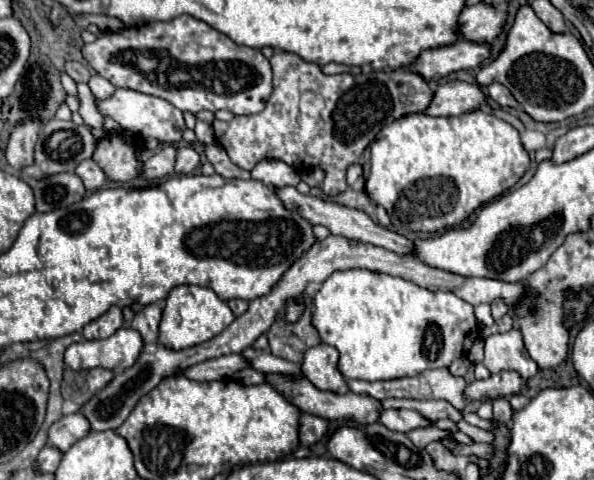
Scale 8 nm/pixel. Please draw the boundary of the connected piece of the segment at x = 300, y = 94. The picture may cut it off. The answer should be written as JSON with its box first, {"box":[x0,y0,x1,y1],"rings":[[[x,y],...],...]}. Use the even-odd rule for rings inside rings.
{"box":[213,52,435,196],"rings":[[[275,52],[269,62],[273,66],[273,94],[265,110],[253,116],[235,116],[229,122],[215,120],[213,122],[215,142],[223,146],[231,162],[243,170],[253,170],[253,166],[265,158],[281,160],[293,166],[295,170],[303,170],[307,166],[319,166],[325,172],[325,180],[321,184],[325,196],[337,196],[347,190],[345,180],[347,168],[359,162],[363,150],[373,142],[373,138],[379,134],[381,128],[385,128],[387,124],[395,122],[401,116],[425,112],[435,96],[435,90],[429,86],[429,80],[425,80],[421,74],[409,68],[397,68],[385,72],[379,70],[369,74],[361,72],[357,76],[351,74],[327,76],[315,62],[305,62],[293,52]]]}

